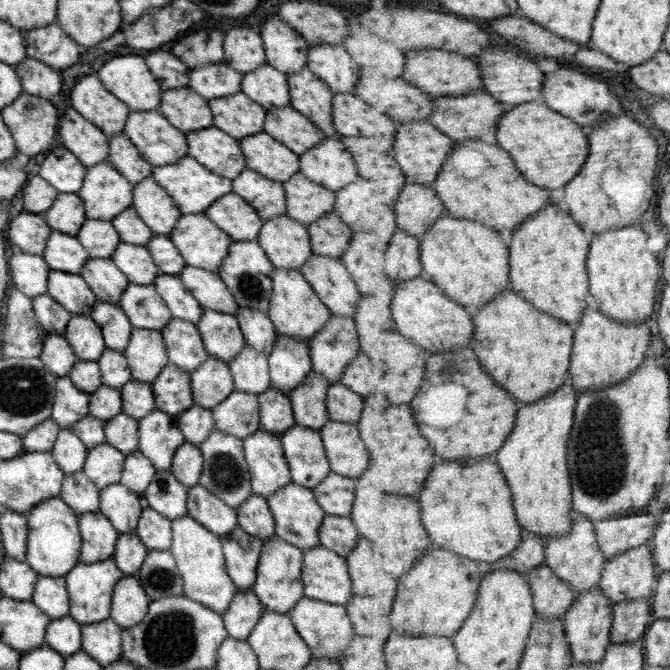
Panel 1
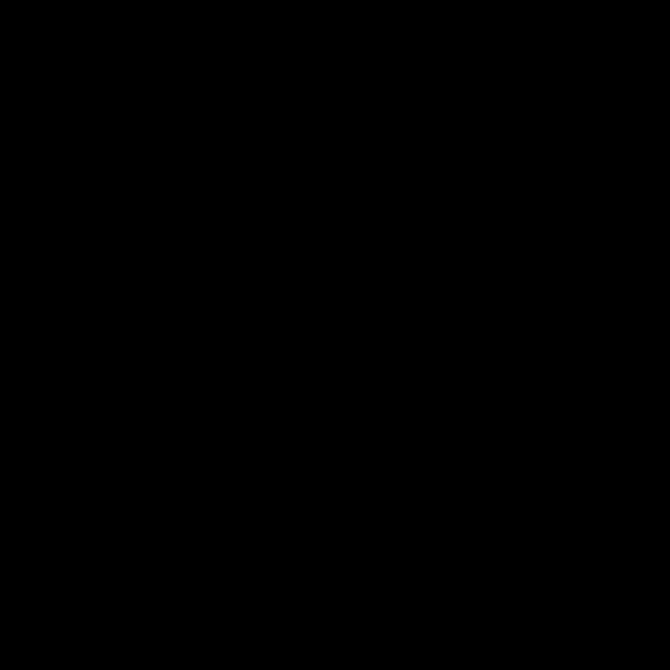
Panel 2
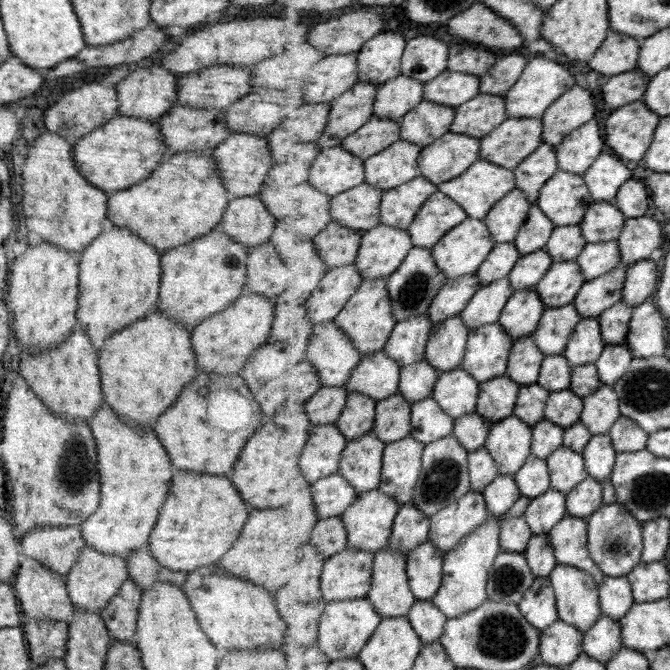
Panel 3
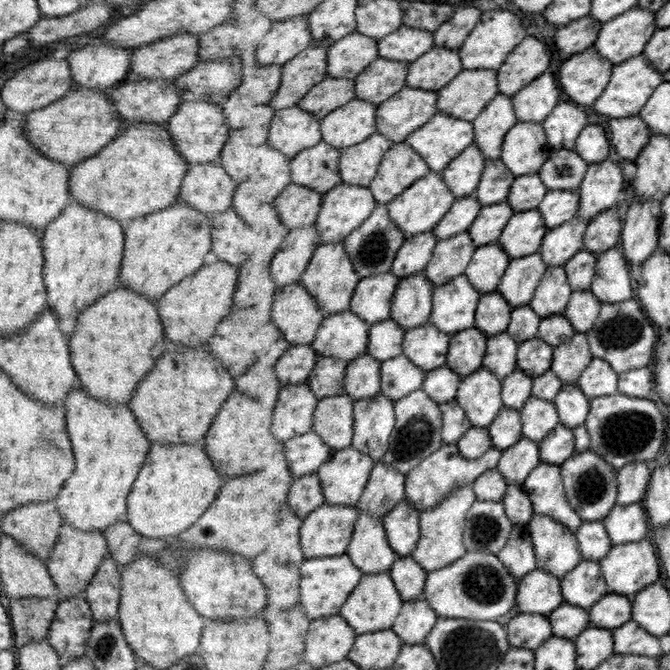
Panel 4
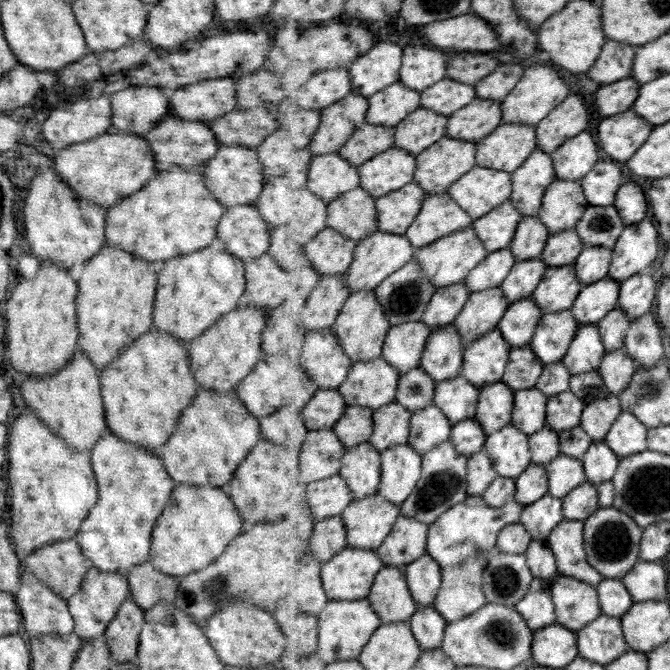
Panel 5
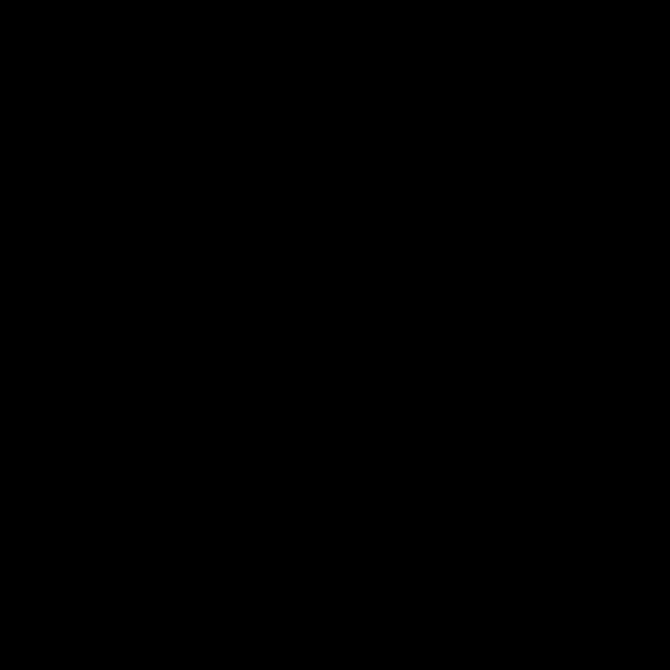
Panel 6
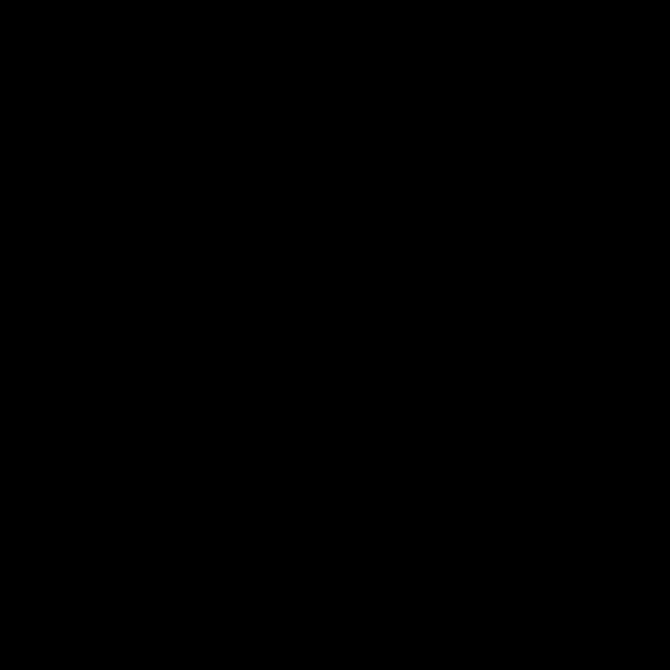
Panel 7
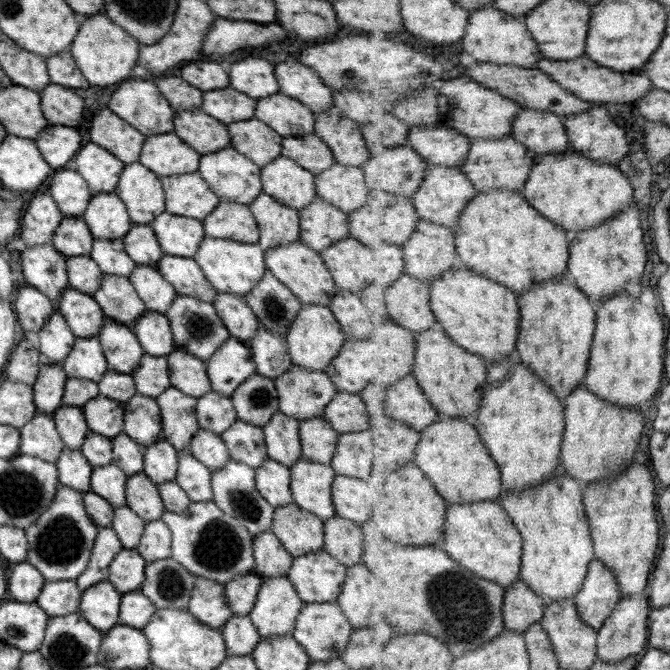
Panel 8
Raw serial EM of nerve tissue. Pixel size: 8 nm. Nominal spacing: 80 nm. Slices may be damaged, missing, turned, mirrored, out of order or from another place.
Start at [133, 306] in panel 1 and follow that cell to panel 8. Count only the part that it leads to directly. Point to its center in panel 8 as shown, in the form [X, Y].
[152, 330]

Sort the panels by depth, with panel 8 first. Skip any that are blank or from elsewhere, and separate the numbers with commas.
8, 5, 4, 3, 1

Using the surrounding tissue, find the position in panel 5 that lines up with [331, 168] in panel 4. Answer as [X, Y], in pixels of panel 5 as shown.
[369, 212]

